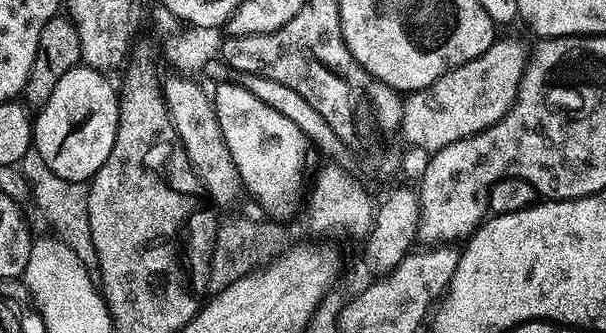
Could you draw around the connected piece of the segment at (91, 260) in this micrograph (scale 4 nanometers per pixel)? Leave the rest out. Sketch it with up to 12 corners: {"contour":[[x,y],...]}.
{"contour":[[33,146],[18,163],[61,245],[97,275],[89,187],[53,174]]}

